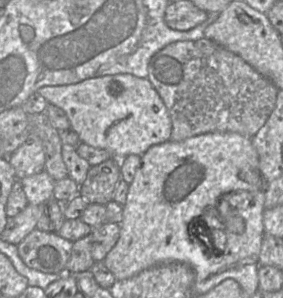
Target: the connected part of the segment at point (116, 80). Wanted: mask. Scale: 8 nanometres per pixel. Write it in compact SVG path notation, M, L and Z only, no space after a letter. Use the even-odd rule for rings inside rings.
M115 74L72 85L44 86L38 91L48 103L61 108L82 143L108 151L112 158L144 154L151 146L170 140L169 112L148 78Z

